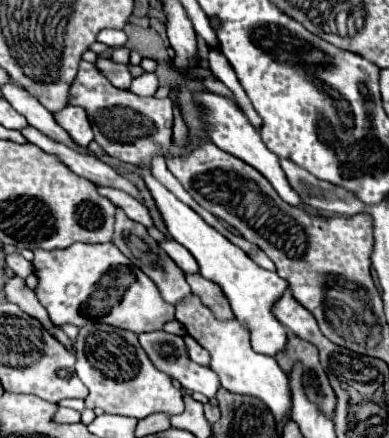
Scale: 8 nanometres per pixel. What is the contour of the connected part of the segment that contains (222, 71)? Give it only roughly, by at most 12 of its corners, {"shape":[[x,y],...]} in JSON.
{"shape":[[212,50],[208,62],[216,78],[234,92],[254,128],[262,126],[230,62],[220,50]]}

